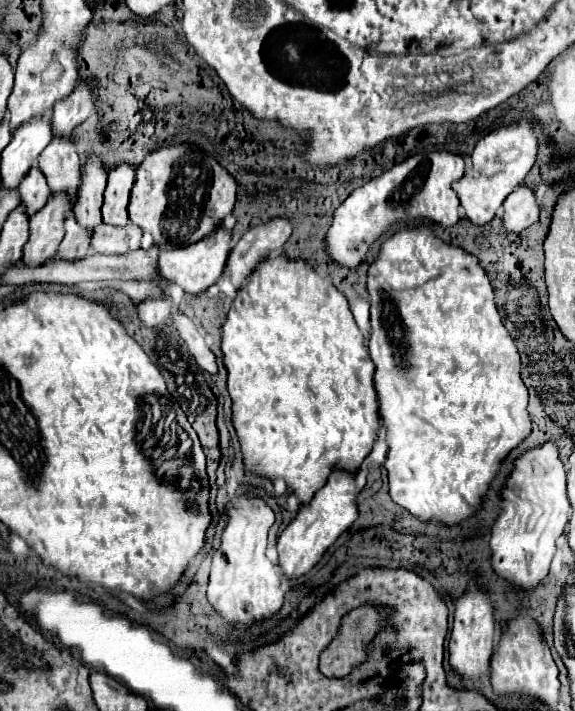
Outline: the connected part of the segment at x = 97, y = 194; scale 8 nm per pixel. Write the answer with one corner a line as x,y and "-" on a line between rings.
90,155
84,163
82,185
78,191
78,199
74,203
74,215
76,221
92,233
102,223
100,207
102,207
102,193
106,187
106,179
108,179
106,169
94,155

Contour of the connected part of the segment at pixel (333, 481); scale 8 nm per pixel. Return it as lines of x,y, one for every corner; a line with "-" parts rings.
332,471
328,483
316,493
316,497
310,501
308,507
302,507
298,511
298,517
280,533
278,537
278,565
282,569
282,575
288,581
294,581
302,575
306,575
328,551
328,547
350,529
350,525
358,517
358,509
354,505
354,493
356,493
356,481
354,475
344,471

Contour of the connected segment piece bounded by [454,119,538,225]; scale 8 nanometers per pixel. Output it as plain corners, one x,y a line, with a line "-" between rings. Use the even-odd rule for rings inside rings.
524,119
482,137
470,155
472,167
454,185
466,219
470,219
474,225
488,225
496,217
502,201
524,181
526,173
536,161
536,149
538,141
532,133
532,125

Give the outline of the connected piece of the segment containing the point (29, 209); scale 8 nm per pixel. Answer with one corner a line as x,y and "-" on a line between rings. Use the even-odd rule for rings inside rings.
32,167
28,171
28,175
20,183
18,191
20,191
20,203
24,205
28,217
32,217
34,213
38,213
46,205
48,195
50,195
50,189
46,185
46,179
40,173
38,167

